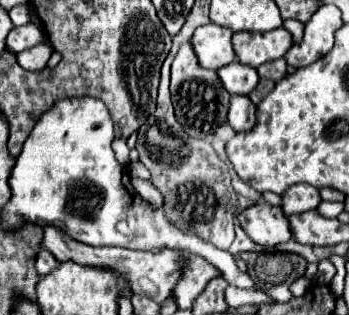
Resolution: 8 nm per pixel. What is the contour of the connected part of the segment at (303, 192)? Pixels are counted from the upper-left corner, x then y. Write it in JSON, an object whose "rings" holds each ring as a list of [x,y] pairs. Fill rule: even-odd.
{"rings":[[[295,184],[293,188],[289,188],[285,194],[283,194],[283,212],[287,216],[291,214],[301,214],[301,212],[309,212],[309,210],[315,210],[321,202],[321,196],[319,196],[319,190],[309,186],[309,184]]]}

